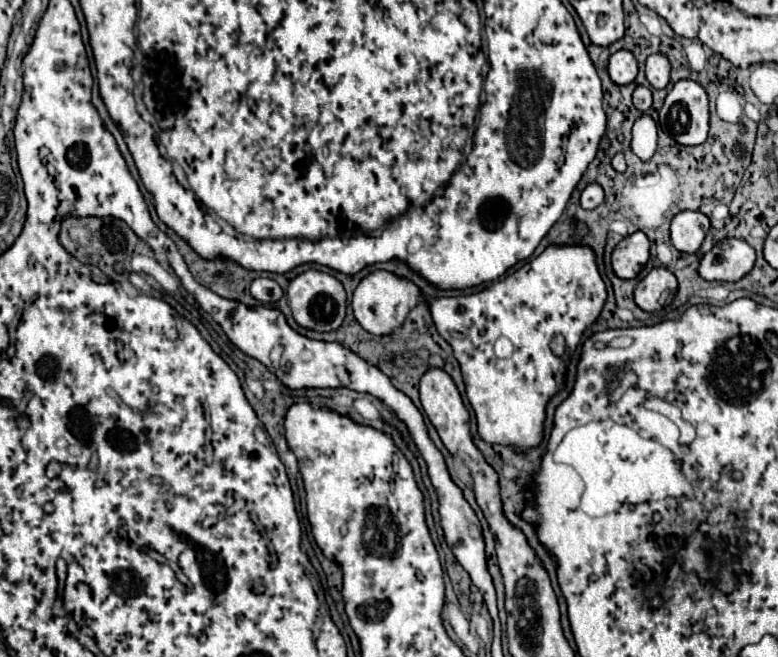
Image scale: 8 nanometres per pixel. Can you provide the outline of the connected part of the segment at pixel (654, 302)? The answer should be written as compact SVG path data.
M657 267L651 269L645 279L639 281L635 289L635 303L643 311L659 311L663 309L665 303L663 295L667 295L667 305L669 305L675 293L677 293L677 277L669 269Z

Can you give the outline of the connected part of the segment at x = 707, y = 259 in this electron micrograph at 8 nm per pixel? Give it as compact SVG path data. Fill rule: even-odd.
M743 239L719 241L703 259L699 275L707 281L739 281L755 265L755 249Z

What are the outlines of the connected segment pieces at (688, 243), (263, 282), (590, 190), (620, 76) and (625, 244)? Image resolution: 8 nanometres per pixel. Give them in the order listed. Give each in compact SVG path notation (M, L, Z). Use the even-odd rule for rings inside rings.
M681 211L671 221L671 243L681 253L699 251L711 223L699 211Z
M259 277L259 279L255 279L251 283L251 295L255 299L259 299L261 303L265 303L265 305L273 305L273 303L277 303L281 299L283 291L277 285L277 281L273 281L269 277Z
M591 183L581 193L581 207L583 209L595 209L603 203L603 189L597 183Z
M621 49L609 59L609 75L617 85L627 85L637 77L637 59L631 51Z
M637 231L625 237L615 247L611 263L613 263L613 271L617 273L617 277L633 279L645 267L647 259L649 259L649 239L645 233Z

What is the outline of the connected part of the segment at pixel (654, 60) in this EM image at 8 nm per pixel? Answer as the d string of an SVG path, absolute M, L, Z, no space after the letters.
M655 53L655 55L649 55L647 57L647 67L645 67L645 73L647 73L647 79L649 83L655 87L655 89L665 89L667 83L669 83L669 61L665 55L661 53Z

